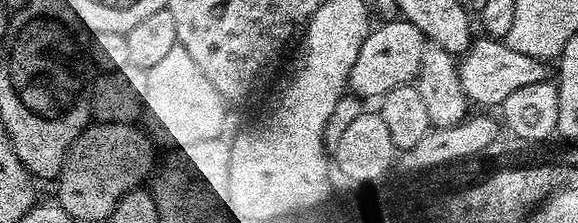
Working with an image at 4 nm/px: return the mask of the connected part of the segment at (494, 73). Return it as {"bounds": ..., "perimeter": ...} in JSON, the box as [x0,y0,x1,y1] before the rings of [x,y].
{"bounds":[458,38,549,109],"perimeter":[[[473,38],[468,50],[459,56],[458,66],[460,80],[466,97],[473,104],[481,103],[481,108],[496,109],[510,93],[522,89],[525,85],[534,85],[537,81],[549,81],[549,64],[538,57],[526,57],[526,53],[518,53],[518,49],[510,49],[507,42],[499,38]]]}

